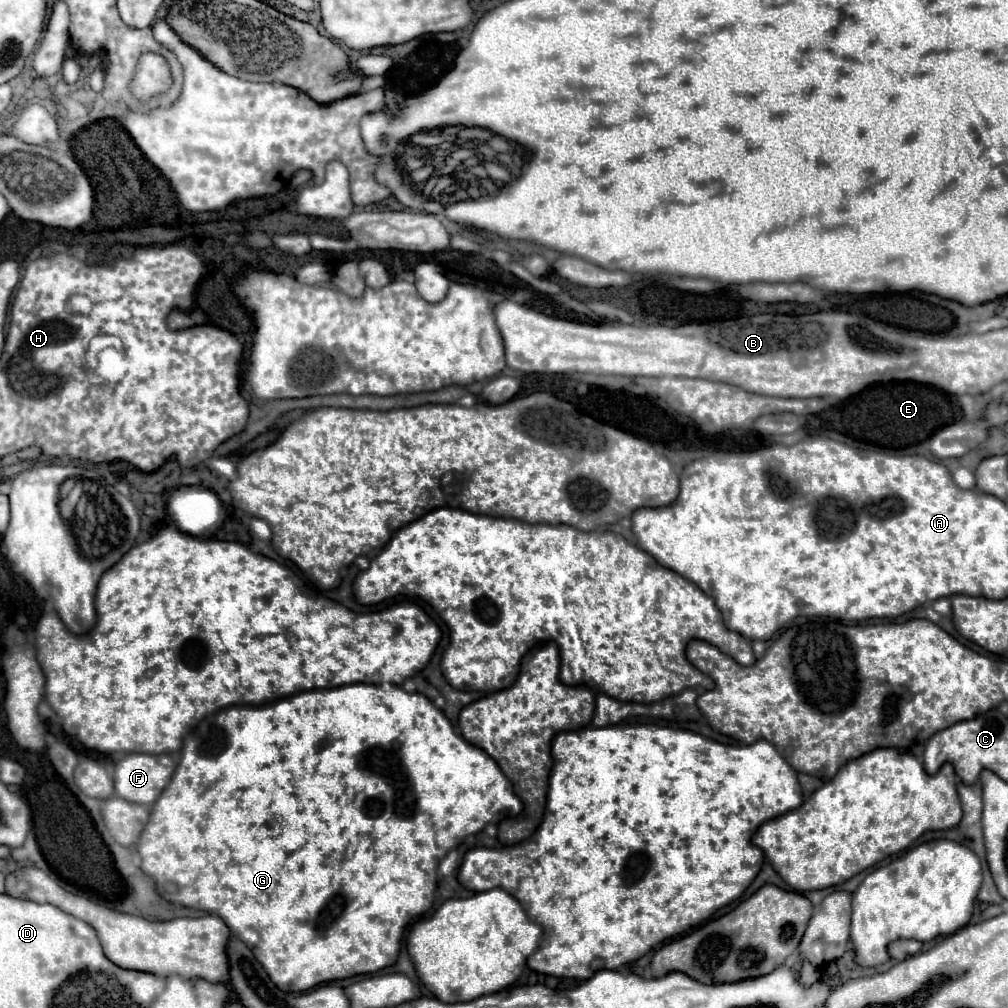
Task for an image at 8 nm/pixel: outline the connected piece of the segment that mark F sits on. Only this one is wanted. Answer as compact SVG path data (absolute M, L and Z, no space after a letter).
M128 753L114 765L116 795L138 805L154 805L174 775L176 761L170 755Z

